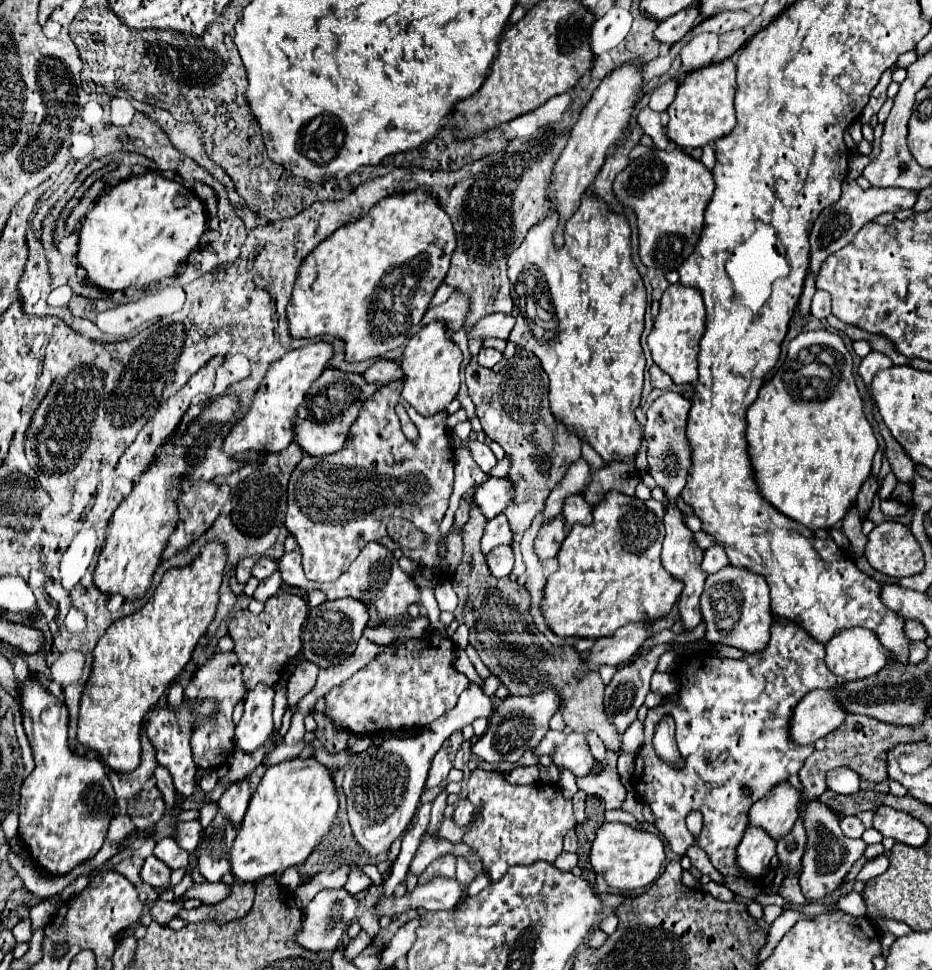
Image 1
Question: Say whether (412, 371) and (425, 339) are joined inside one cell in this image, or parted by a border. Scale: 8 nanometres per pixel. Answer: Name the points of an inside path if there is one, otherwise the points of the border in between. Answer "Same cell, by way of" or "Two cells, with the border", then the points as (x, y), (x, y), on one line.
Same cell, by way of (421, 351)

